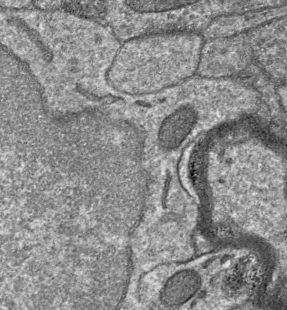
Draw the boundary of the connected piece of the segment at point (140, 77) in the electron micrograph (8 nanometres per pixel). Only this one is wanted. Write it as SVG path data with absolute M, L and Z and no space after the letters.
M173 31L152 33L122 42L107 72L107 79L116 89L129 94L157 92L196 74L205 39L201 33Z

